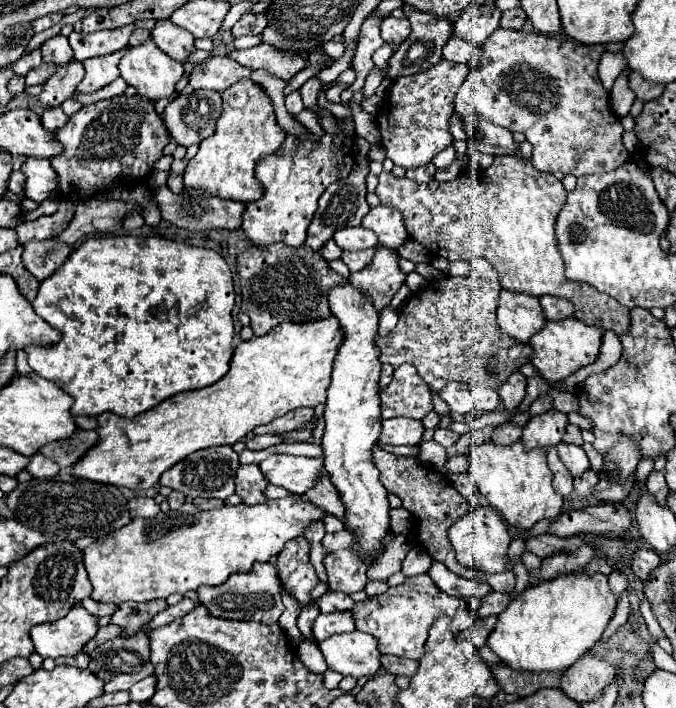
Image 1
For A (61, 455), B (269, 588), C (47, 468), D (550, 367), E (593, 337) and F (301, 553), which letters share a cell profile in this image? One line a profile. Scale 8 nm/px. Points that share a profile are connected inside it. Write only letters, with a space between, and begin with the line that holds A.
A
B
C
D E
F

